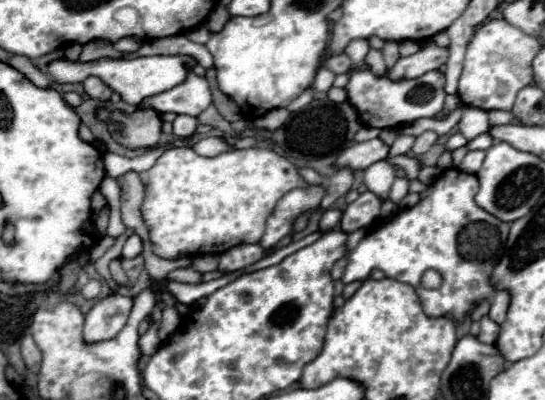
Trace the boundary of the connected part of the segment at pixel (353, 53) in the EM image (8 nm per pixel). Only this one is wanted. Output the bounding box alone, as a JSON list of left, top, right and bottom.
[344,39,368,67]

